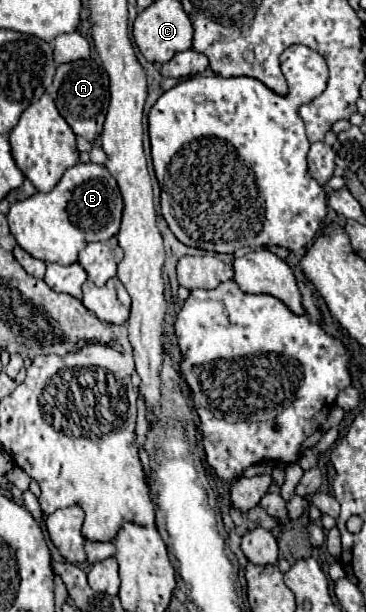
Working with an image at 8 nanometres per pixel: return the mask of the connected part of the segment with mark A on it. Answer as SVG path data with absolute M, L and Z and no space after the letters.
M92 58L60 64L56 68L56 76L54 76L54 84L50 88L50 96L54 98L58 112L70 124L74 134L86 138L88 142L98 140L98 136L102 132L104 118L106 118L108 102L110 102L108 76L106 76L106 72L100 64L96 64Z

